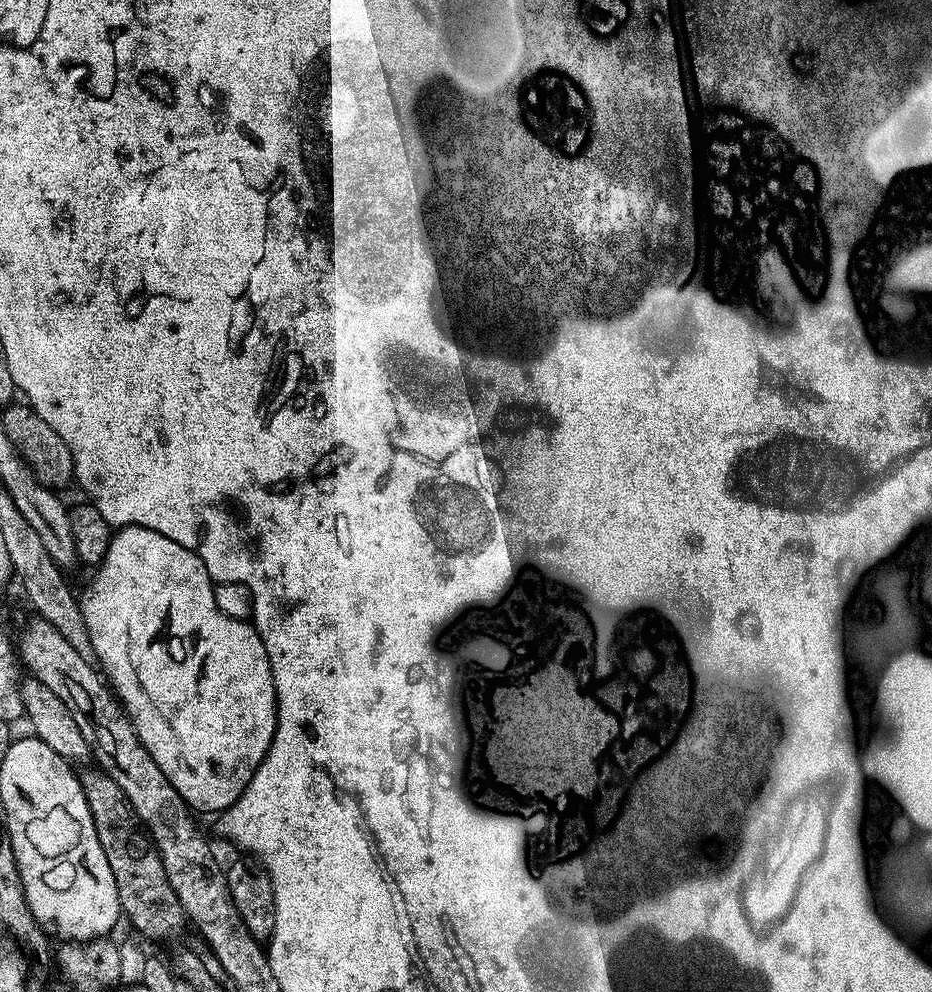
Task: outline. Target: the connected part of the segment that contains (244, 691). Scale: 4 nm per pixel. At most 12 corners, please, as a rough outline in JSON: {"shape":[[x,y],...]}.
{"shape":[[113,531],[80,610],[193,813],[276,733],[266,646],[202,558]]}

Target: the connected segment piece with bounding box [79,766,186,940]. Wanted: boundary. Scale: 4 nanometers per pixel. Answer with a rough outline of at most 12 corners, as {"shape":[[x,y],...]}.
{"shape":[[79,773],[121,913],[148,940],[186,917],[122,786]]}

